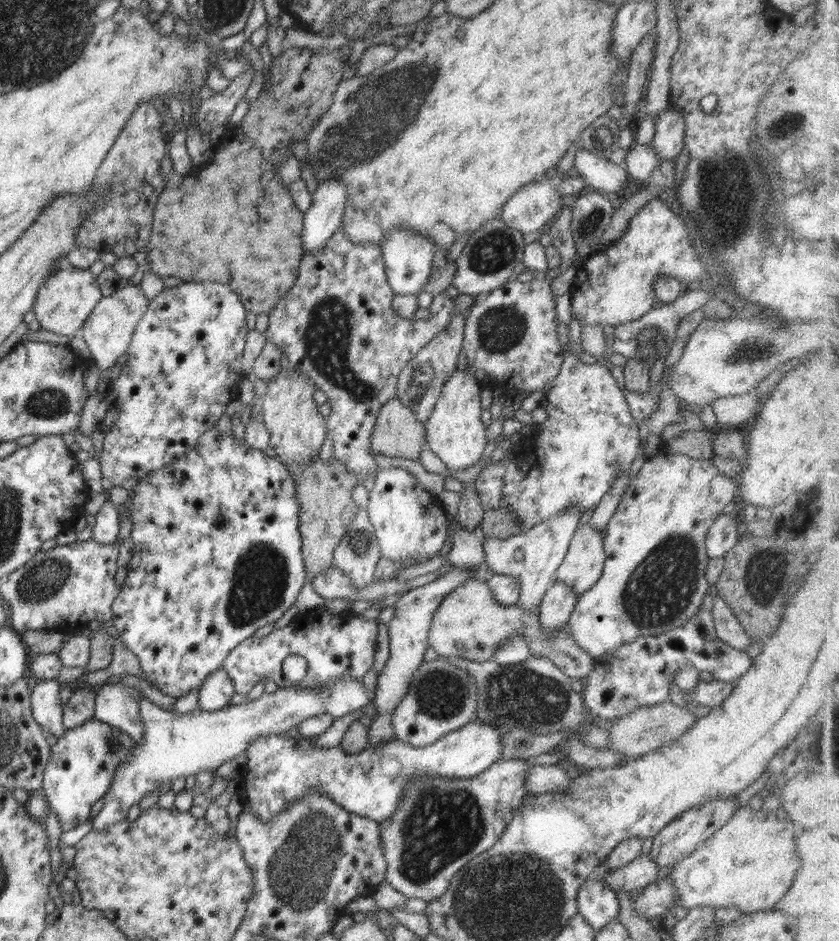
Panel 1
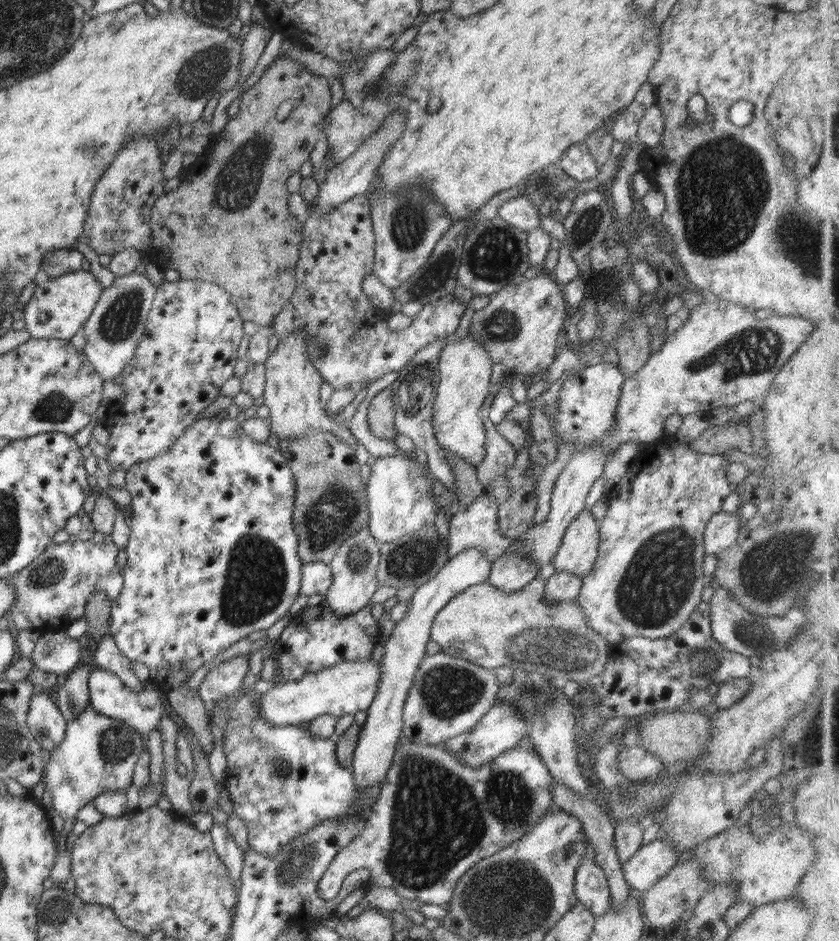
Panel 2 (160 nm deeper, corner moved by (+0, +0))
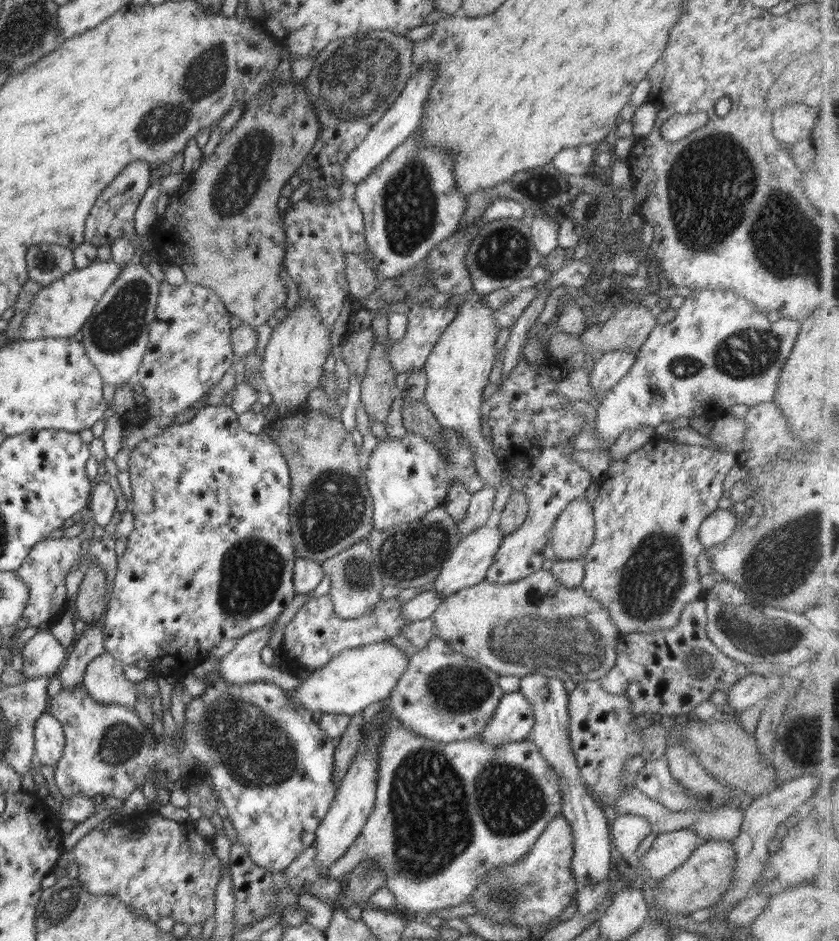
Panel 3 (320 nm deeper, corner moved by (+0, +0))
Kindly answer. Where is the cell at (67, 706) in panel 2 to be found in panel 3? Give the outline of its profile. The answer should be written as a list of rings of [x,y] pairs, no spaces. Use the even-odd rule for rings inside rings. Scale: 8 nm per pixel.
[[[103,621],[87,624],[82,634],[76,636],[74,648],[67,654],[64,664],[58,672],[63,682],[63,690],[74,690],[83,682],[84,671],[88,663],[106,652],[103,633]]]

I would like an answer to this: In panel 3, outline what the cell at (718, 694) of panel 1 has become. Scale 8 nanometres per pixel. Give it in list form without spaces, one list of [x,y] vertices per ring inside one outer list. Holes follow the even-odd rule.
[[[750,673],[730,687],[726,698],[730,707],[742,712],[754,706],[759,700],[769,698],[770,694],[766,677]]]

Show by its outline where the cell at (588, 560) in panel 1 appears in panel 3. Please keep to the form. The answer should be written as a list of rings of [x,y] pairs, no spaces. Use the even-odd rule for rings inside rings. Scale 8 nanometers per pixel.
[[[585,498],[575,499],[564,507],[551,528],[551,545],[562,560],[584,558],[595,537],[593,508]]]

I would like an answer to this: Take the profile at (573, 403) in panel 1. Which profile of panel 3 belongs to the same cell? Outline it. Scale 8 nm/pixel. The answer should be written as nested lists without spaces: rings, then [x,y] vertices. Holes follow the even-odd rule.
[[[608,352],[595,360],[590,377],[590,386],[598,392],[600,401],[621,378],[624,378],[630,367],[635,364],[634,354],[628,352]]]

